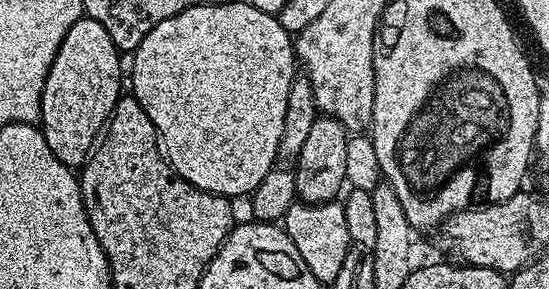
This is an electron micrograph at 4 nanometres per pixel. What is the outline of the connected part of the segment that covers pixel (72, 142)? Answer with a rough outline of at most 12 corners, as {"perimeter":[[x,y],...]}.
{"perimeter":[[81,17],[46,73],[50,153],[83,167],[120,99],[110,33]]}

